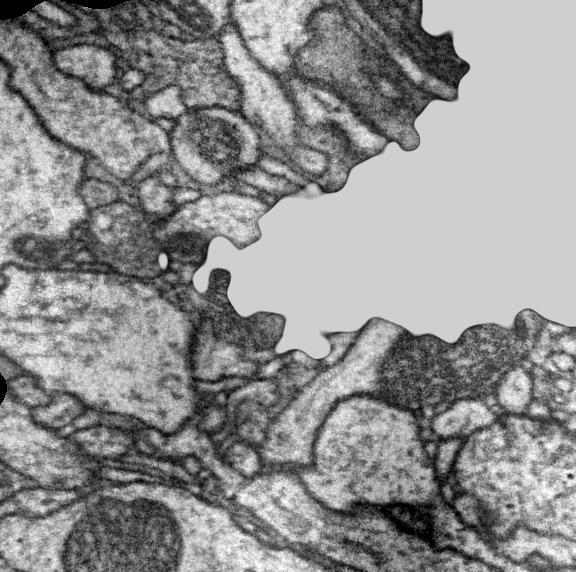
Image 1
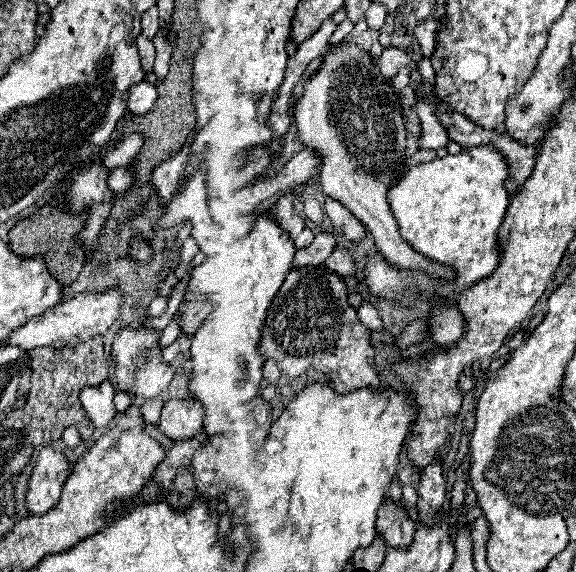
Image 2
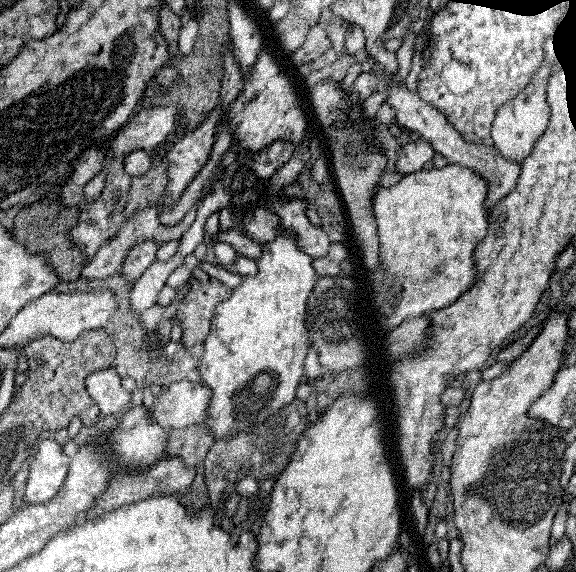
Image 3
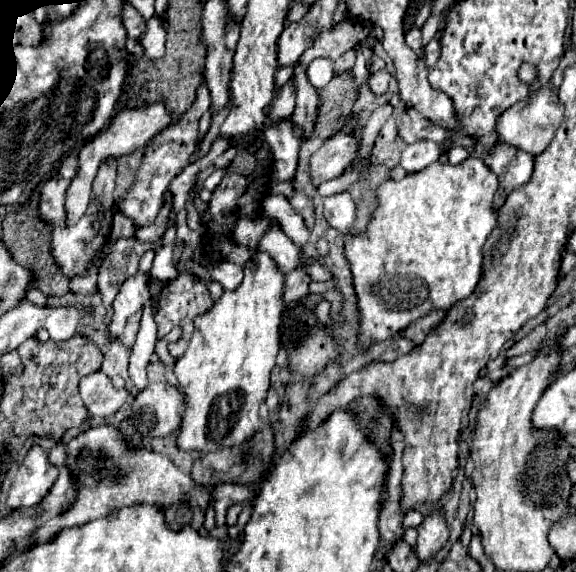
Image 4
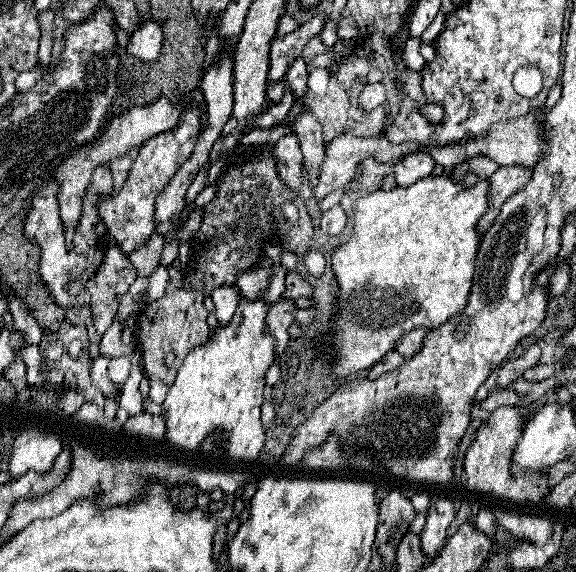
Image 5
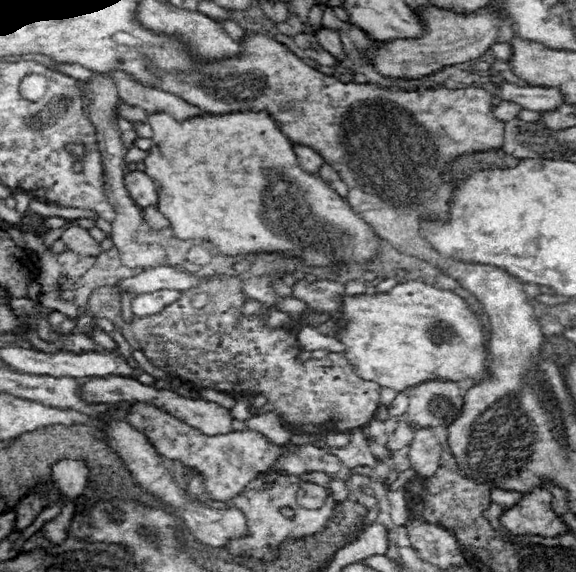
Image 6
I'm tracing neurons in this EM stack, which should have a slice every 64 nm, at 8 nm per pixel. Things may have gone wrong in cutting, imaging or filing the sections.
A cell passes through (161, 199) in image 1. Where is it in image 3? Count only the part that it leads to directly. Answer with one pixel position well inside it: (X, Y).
(181, 406)

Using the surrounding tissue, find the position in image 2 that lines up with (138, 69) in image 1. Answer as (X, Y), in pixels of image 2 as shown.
(62, 429)

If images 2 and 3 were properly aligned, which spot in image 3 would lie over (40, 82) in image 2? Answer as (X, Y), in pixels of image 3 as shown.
(58, 66)

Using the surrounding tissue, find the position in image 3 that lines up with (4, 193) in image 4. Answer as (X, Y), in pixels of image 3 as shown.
(15, 189)

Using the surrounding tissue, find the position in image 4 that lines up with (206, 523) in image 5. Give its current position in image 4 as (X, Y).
(200, 548)

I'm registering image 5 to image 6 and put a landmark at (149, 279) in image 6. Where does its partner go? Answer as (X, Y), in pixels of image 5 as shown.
(317, 163)

